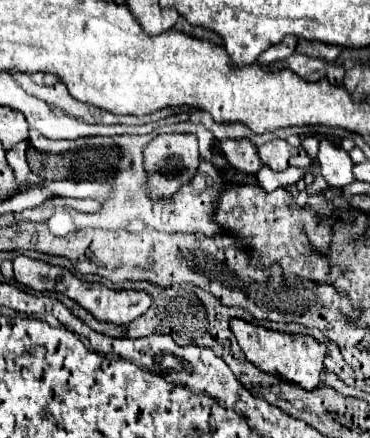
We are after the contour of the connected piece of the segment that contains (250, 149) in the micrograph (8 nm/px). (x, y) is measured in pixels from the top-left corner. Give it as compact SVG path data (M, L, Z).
M248 138L222 140L220 148L226 154L226 158L230 160L230 164L244 174L254 174L254 172L258 172L258 168L262 168L262 160L256 152L256 146Z

